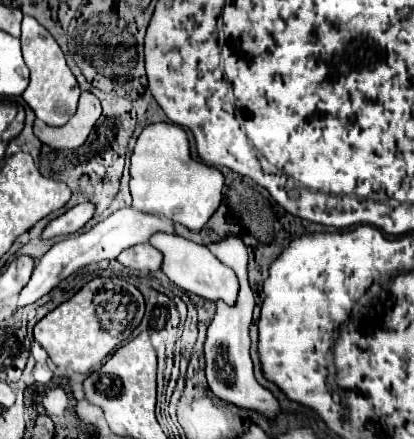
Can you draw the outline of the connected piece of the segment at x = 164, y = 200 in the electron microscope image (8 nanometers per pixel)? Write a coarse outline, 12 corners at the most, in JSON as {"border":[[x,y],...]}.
{"border":[[149,124],[131,154],[133,208],[201,230],[223,174],[191,160],[177,124]]}

